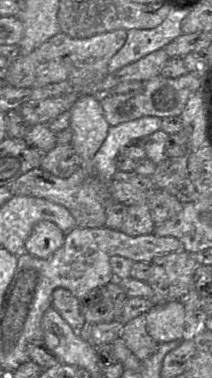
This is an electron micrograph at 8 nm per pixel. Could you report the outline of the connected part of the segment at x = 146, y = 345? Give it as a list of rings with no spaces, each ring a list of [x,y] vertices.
[[[143,313],[129,322],[122,328],[121,338],[132,353],[143,361],[150,357],[158,345],[146,330],[146,313]]]

